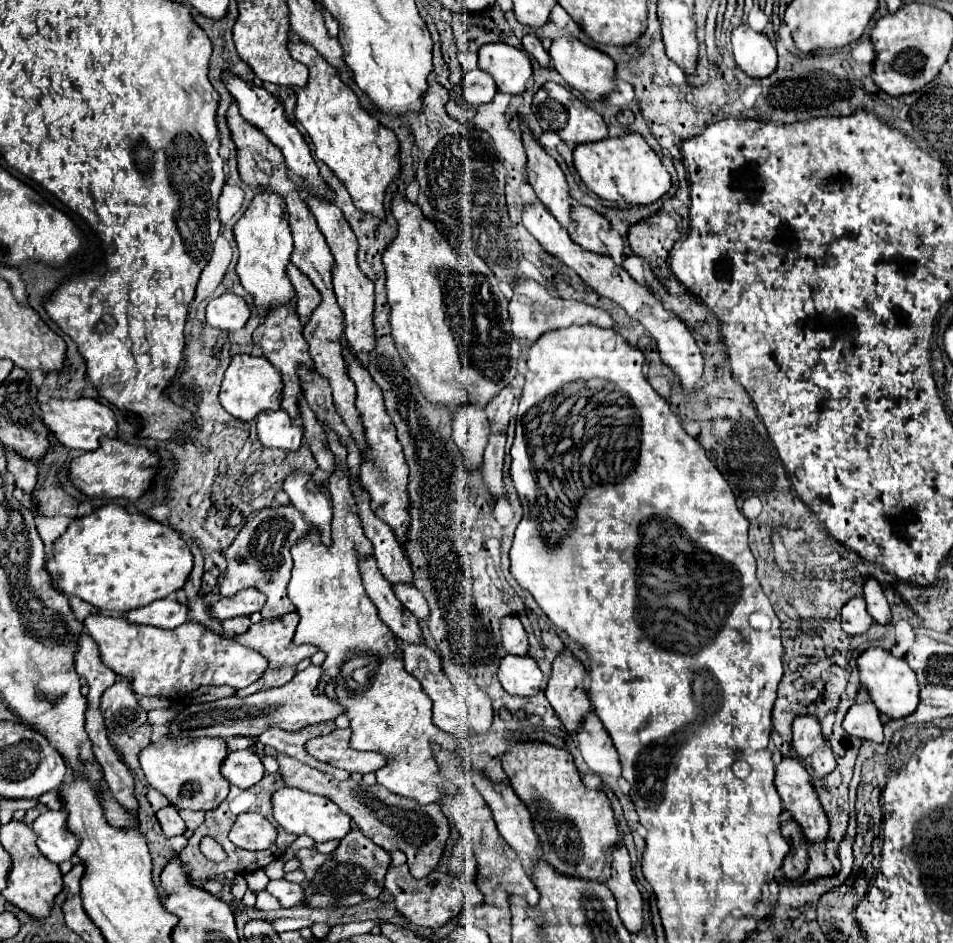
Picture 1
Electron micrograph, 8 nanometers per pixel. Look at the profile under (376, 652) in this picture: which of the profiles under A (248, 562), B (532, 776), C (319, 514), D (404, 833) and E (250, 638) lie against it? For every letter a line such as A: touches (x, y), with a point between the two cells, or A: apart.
A: touches (291, 570)
B: apart
C: touches (330, 526)
D: touches (406, 797)
E: touches (294, 633)

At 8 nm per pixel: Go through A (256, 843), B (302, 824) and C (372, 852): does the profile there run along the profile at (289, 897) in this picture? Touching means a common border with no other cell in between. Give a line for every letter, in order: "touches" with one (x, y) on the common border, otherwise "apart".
A: apart
B: apart
C: touches (304, 893)

